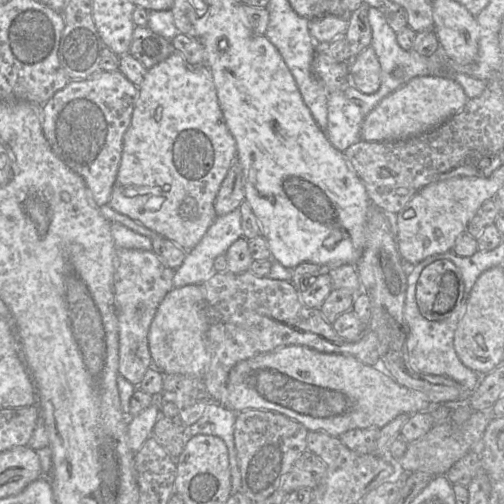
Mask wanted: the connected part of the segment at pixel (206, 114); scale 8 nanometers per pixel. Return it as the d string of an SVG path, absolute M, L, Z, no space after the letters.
M173 51L165 60L146 71L144 80L138 87L138 97L132 112L130 125L123 136L121 161L108 205L117 212L141 223L158 235L169 239L185 252L190 251L200 242L217 217L214 207L215 200L220 186L235 160L236 142L225 123L210 69L206 64L190 65L179 52Z

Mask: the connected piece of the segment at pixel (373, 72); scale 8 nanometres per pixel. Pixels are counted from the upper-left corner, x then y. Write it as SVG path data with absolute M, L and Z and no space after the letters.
M369 46L350 63L352 84L364 94L376 93L381 85L381 67L374 49Z

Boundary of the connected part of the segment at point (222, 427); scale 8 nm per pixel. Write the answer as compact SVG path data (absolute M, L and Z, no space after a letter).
M211 402L204 409L201 418L187 426L190 435L206 434L220 437L228 448L231 474L231 494L241 491L241 472L238 465L234 441L234 430L237 412L224 405Z

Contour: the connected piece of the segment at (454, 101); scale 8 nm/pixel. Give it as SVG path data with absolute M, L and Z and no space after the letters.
M418 76L383 98L365 117L361 140L367 142L401 141L439 128L467 103L463 88L450 76Z

